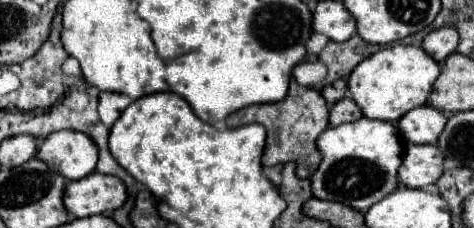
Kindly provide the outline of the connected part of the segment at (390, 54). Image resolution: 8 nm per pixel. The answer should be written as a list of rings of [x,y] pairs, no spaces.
[[[396,44],[362,60],[348,78],[348,90],[366,118],[398,122],[408,110],[426,104],[438,74],[440,64],[432,60],[424,48]]]

